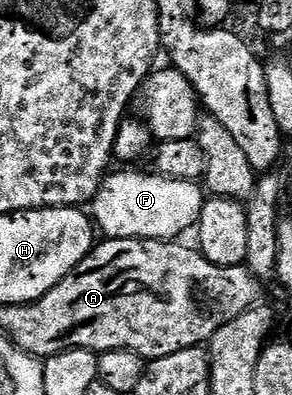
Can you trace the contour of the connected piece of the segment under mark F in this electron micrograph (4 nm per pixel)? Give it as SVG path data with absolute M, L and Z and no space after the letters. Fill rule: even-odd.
M112 171L106 175L104 182L101 184L101 188L97 191L96 197L93 201L91 201L91 209L93 208L93 212L91 211L94 223L98 226L98 229L101 230L101 233L106 239L115 239L115 240L175 240L178 239L179 236L183 232L189 231L196 227L197 220L201 216L202 207L205 205L206 195L202 185L192 180L181 180L181 179L167 179L164 176L158 176L156 174L150 174L147 176L141 172L116 172Z

